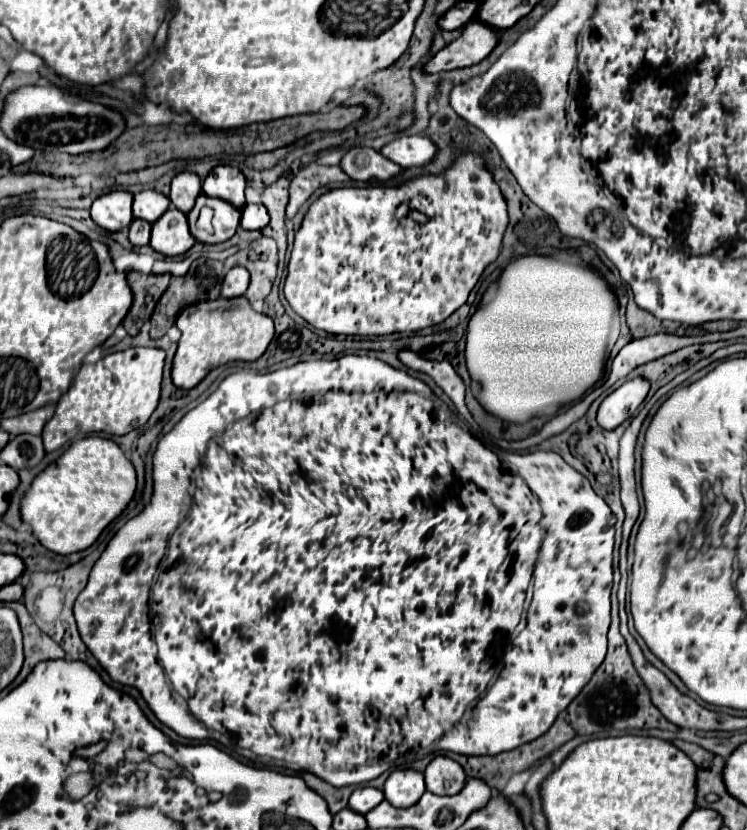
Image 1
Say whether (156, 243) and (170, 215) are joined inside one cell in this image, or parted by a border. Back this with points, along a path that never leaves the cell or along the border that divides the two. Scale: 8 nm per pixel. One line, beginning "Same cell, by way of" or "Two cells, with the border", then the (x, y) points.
Same cell, by way of (163, 226)

